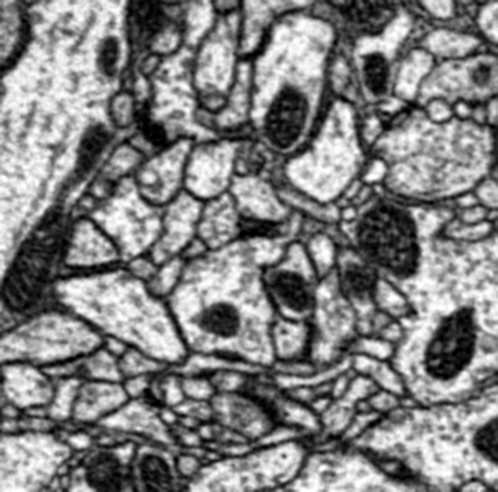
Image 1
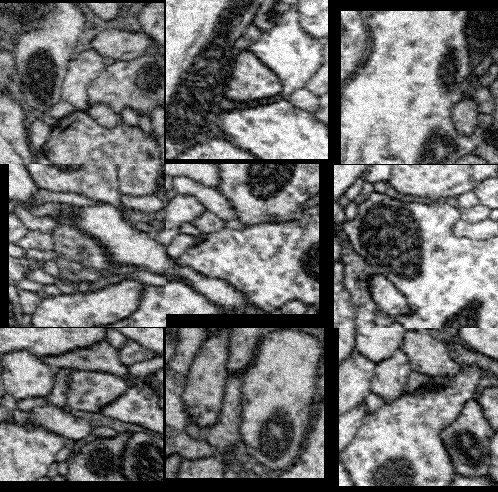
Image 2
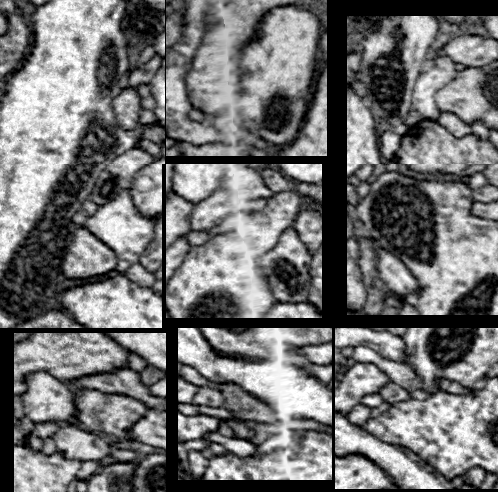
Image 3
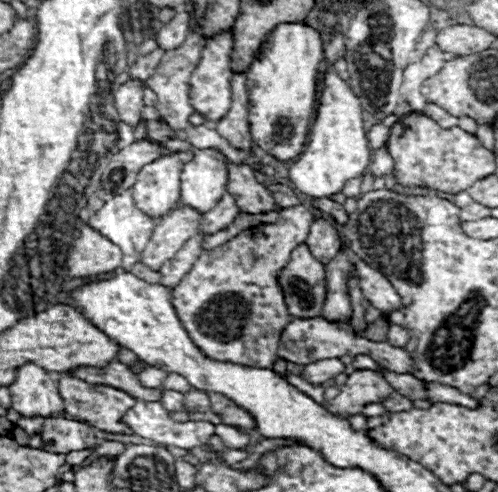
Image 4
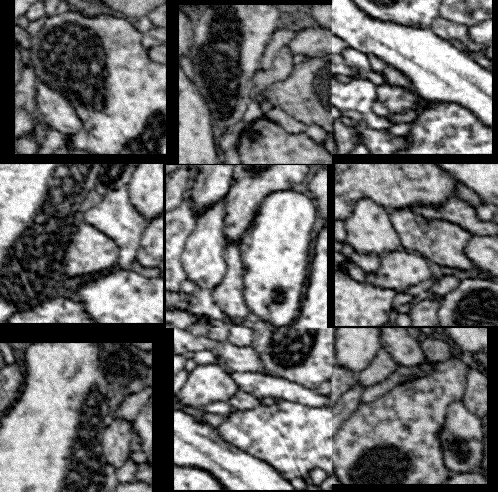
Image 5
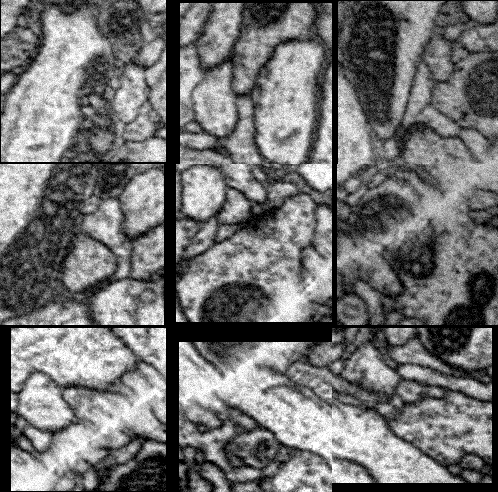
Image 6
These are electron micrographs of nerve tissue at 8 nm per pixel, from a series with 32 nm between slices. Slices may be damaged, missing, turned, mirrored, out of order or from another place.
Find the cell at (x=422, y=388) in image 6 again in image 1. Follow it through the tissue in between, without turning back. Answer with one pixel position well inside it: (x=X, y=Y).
(x=385, y=401)

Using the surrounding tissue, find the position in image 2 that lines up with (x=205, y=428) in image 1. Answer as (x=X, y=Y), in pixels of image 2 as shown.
(x=48, y=262)

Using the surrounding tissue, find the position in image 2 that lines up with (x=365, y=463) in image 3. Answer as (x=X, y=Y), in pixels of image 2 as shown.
(x=185, y=293)

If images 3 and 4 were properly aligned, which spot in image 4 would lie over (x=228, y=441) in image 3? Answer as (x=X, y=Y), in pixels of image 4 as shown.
(x=216, y=448)

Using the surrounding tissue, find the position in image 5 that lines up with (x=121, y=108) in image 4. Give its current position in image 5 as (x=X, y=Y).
(x=106, y=451)

